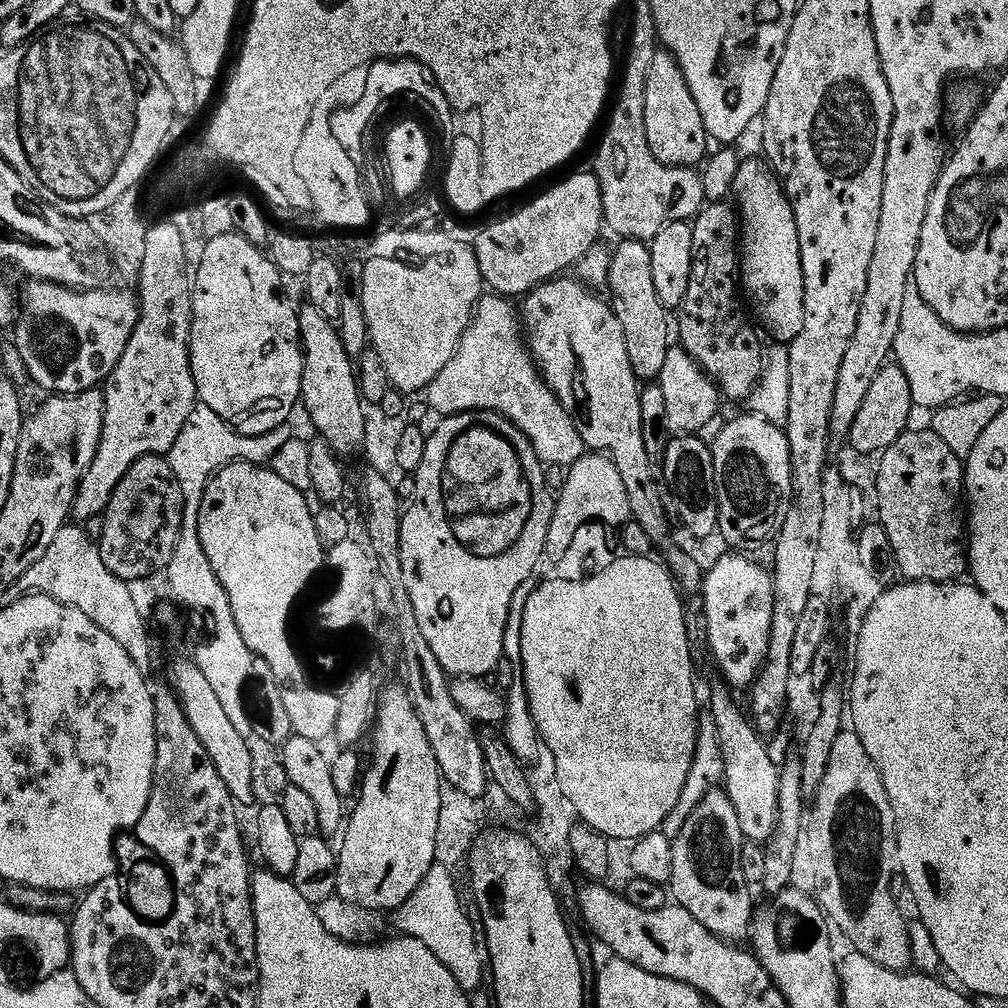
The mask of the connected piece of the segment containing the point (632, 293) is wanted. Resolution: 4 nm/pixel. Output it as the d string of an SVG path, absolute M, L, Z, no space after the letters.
M625 239L620 245L615 246L611 253L611 264L606 279L606 286L612 291L610 295L614 311L620 317L624 325L624 337L627 340L628 353L632 359L632 367L636 369L637 377L655 377L658 369L664 362L665 356L669 355L668 348L668 320L664 303L660 301L658 290L654 288L654 252L645 241Z

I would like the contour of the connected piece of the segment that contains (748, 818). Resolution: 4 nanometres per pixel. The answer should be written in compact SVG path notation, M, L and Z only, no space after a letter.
M716 678L712 684L712 704L710 711L714 714L714 722L718 726L718 738L722 746L722 758L724 759L723 787L728 793L730 802L734 802L734 810L738 810L738 822L742 826L745 837L749 841L761 840L767 842L772 839L776 832L777 824L780 821L780 773L781 769L776 768L768 748L764 745L765 737L757 731L756 725L750 719L749 713L744 712L736 705L733 689L723 679Z

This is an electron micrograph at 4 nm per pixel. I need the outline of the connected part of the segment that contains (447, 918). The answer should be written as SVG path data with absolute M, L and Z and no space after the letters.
M433 864L432 869L422 878L418 890L406 901L403 906L395 909L396 932L405 936L412 936L422 942L436 955L438 962L442 962L454 974L460 983L460 989L469 994L479 993L480 983L486 980L486 964L477 959L475 944L472 943L472 932L466 918L461 911L460 903L456 902L452 875L441 864Z

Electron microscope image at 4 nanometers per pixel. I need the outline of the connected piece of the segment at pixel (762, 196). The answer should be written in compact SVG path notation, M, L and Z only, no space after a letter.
M767 159L747 160L741 163L736 181L732 187L735 203L738 205L740 218L740 276L742 288L752 299L751 307L756 307L755 315L764 319L763 327L776 340L781 340L784 346L791 345L798 338L804 321L804 271L802 270L802 254L798 242L798 226L792 203L784 192L780 177L772 171Z

